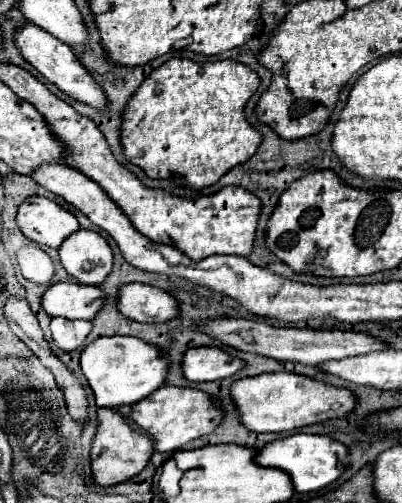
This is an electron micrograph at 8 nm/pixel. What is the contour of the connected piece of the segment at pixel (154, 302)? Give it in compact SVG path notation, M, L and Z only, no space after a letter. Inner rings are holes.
M137 282L123 284L117 292L115 304L125 318L149 324L167 322L179 314L177 300L169 292Z

